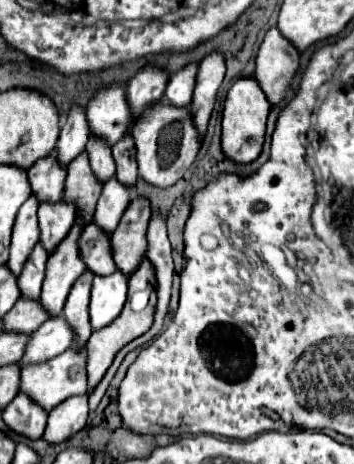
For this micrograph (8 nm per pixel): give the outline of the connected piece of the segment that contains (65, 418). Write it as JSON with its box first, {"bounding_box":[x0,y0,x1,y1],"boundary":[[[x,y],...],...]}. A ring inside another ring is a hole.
{"bounding_box":[43,394,87,444],"boundary":[[[87,394],[71,396],[69,400],[63,400],[57,408],[49,412],[49,422],[45,428],[43,438],[51,444],[59,444],[73,436],[77,430],[81,430],[87,422]]]}

